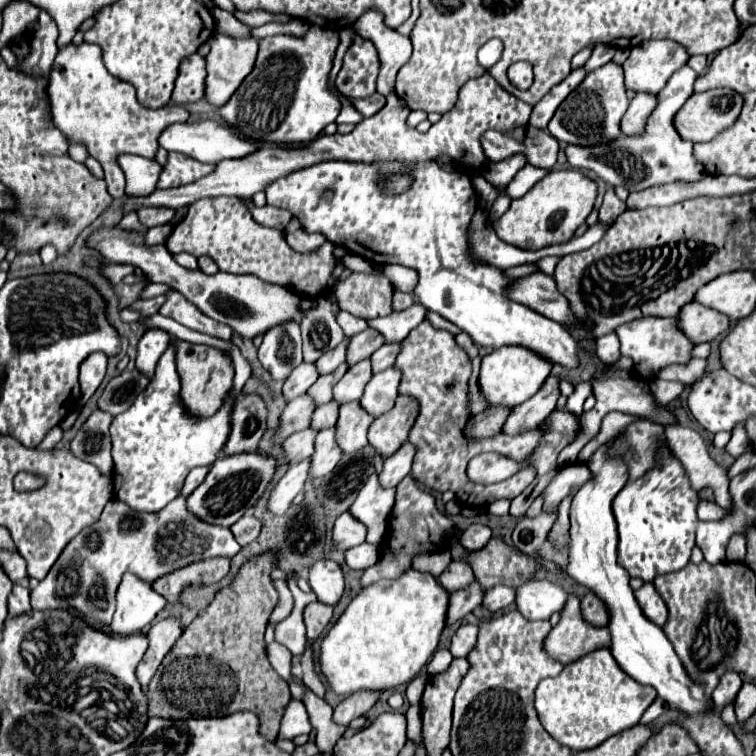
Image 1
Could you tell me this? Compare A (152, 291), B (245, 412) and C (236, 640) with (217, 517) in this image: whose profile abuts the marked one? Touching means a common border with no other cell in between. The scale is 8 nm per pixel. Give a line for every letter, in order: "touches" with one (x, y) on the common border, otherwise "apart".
A: apart
B: touches (239, 453)
C: apart

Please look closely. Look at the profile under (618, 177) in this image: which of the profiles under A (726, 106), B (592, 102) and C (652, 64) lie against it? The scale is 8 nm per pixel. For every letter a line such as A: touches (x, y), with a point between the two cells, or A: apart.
A: touches (674, 125)
B: touches (593, 145)
C: touches (670, 77)

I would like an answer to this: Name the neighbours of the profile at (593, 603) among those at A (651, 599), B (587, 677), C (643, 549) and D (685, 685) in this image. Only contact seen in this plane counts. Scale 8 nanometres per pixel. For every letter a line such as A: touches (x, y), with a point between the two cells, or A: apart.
A: apart
B: apart
C: apart
D: touches (603, 603)

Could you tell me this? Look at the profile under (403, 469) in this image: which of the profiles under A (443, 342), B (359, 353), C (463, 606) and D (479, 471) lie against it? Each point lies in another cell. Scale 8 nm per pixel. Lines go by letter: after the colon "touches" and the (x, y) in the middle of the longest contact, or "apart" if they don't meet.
A: touches (414, 455)
B: apart
C: apart
D: apart

